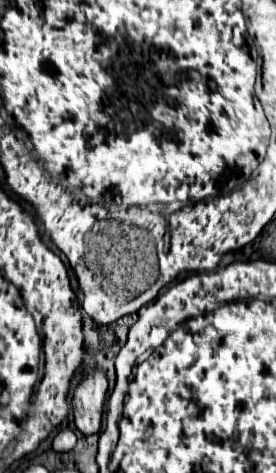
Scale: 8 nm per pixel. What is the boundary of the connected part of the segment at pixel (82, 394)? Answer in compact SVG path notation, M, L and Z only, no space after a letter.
M99 370L83 372L85 378L73 392L73 414L75 426L85 436L99 434L103 410L107 402L107 378Z

